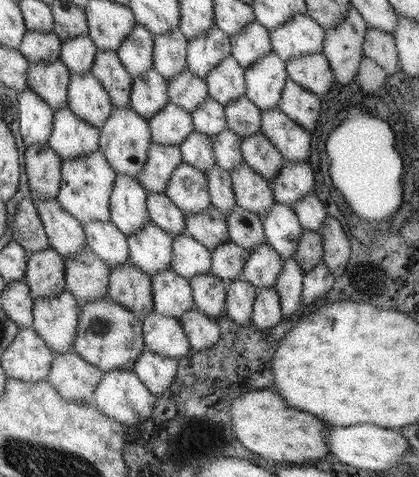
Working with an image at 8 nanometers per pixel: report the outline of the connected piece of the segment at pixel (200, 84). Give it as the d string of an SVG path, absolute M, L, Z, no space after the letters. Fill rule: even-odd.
M189 68L171 77L168 94L171 102L189 112L197 109L210 95L205 79L197 77Z

